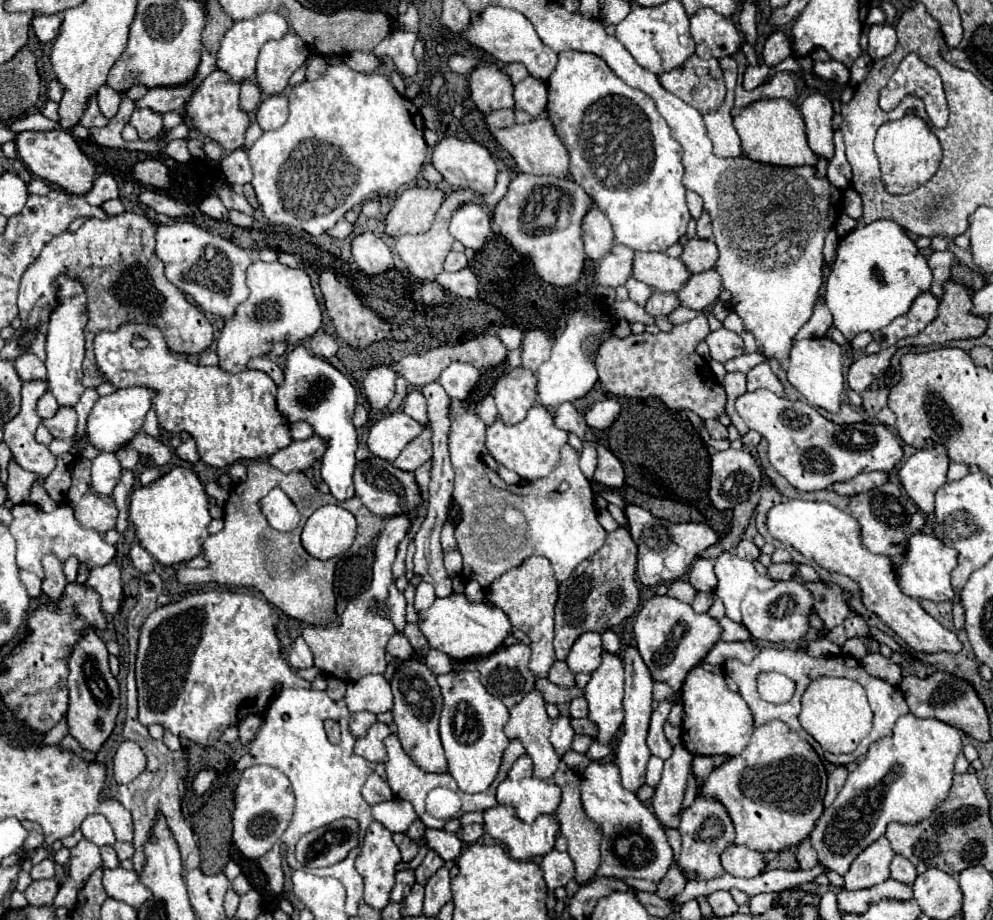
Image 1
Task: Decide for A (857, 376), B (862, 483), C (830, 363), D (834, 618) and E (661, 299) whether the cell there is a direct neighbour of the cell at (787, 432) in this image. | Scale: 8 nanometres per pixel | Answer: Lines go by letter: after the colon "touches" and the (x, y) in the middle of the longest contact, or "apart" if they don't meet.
A: apart
B: touches (859, 474)
C: touches (809, 403)
D: apart
E: apart

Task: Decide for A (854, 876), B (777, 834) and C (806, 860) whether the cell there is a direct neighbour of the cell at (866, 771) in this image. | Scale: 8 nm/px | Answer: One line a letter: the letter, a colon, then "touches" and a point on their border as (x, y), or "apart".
A: touches (861, 852)
B: touches (816, 823)
C: touches (814, 849)

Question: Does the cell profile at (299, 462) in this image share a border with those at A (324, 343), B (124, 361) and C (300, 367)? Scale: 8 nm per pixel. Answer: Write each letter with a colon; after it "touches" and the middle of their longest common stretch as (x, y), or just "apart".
A: apart
B: touches (279, 450)
C: touches (326, 447)

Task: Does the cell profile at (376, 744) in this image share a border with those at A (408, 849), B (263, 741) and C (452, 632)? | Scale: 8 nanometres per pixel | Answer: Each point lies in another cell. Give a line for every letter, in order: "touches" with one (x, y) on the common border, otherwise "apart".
A: apart
B: touches (360, 755)
C: apart

